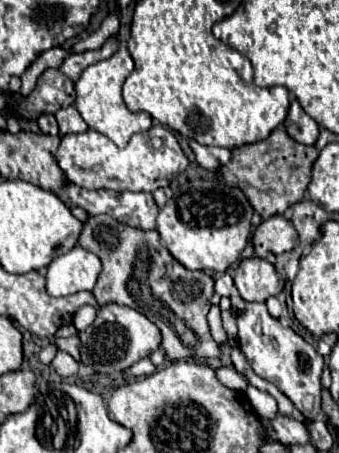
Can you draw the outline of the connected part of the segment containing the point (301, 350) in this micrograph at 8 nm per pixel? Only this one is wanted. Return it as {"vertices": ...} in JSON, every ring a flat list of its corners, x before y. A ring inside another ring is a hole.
{"vertices":[[249,302,245,310,237,316,239,326,239,348,247,356,253,372,269,382,273,382,308,419,317,419,321,415,321,370,323,356,305,342,291,328,281,326,277,318,267,312,263,302],[312,399,314,402,312,405]]}

